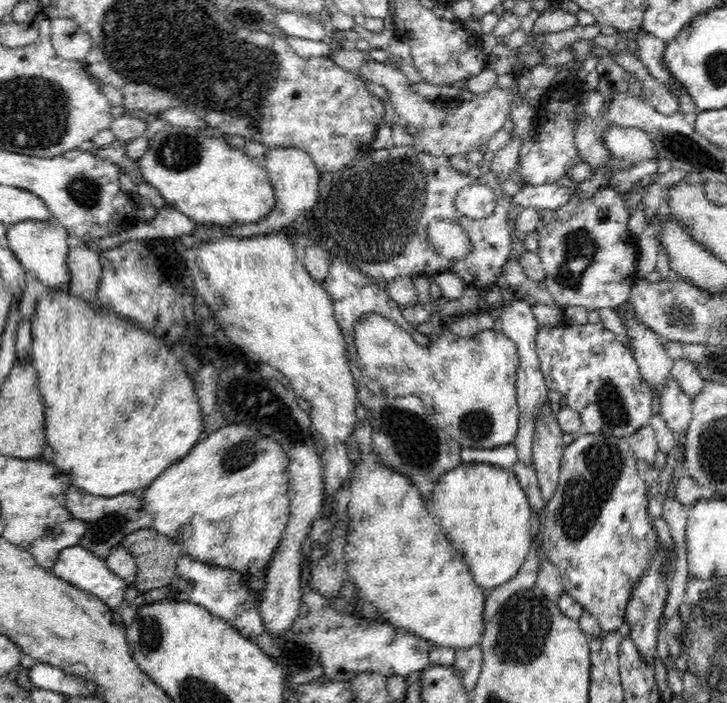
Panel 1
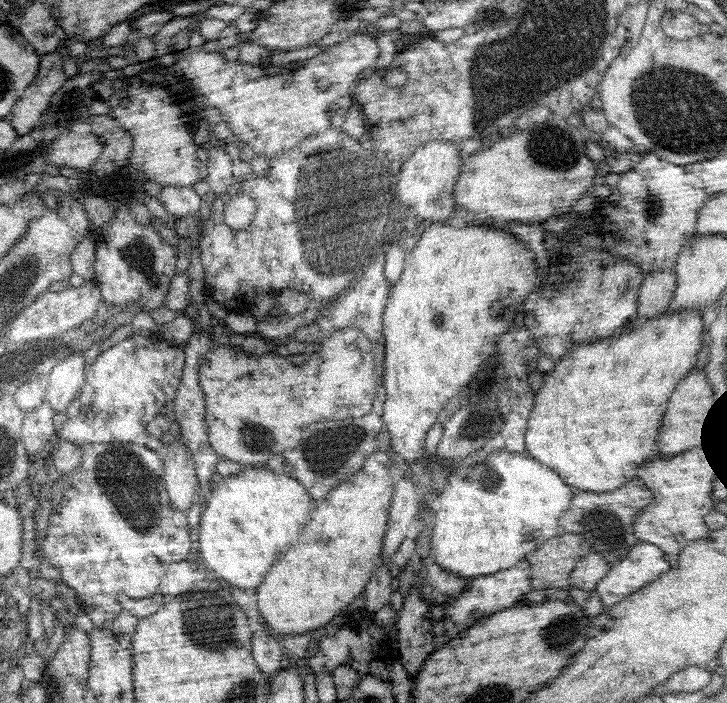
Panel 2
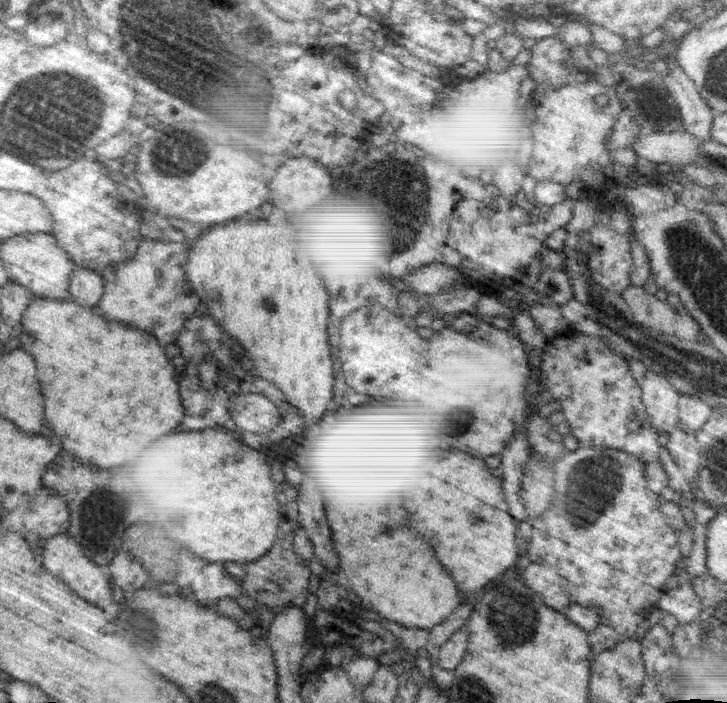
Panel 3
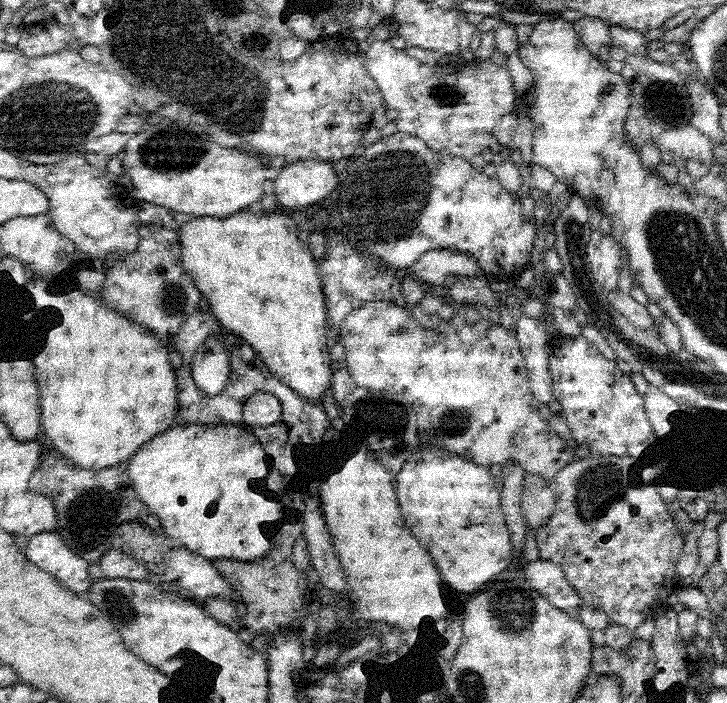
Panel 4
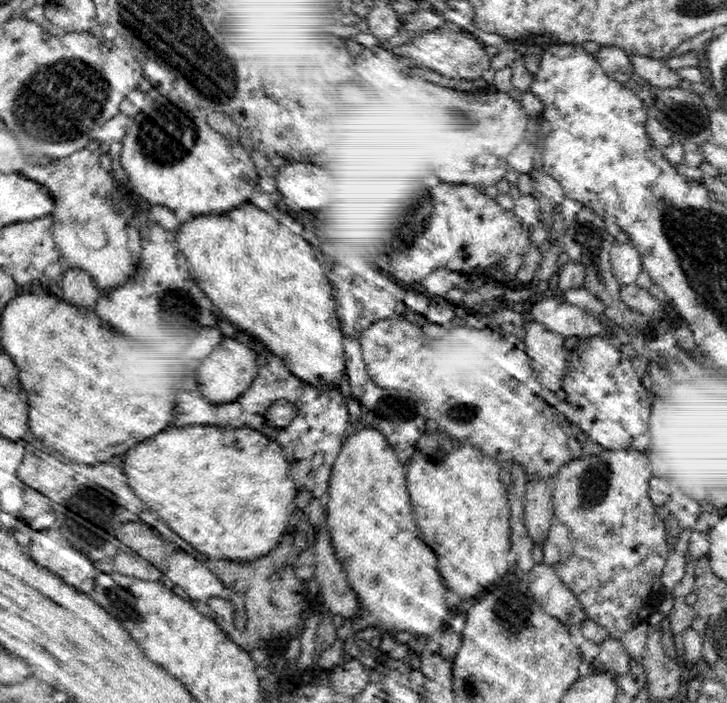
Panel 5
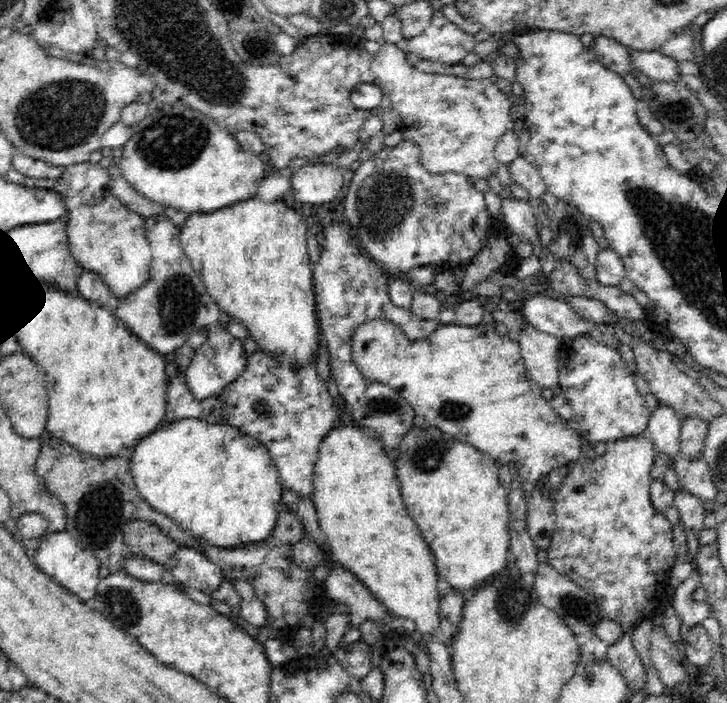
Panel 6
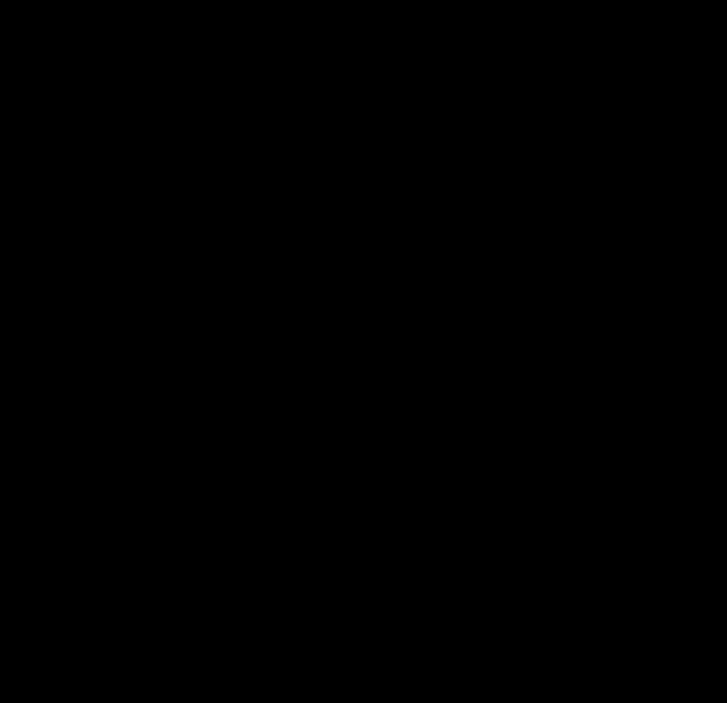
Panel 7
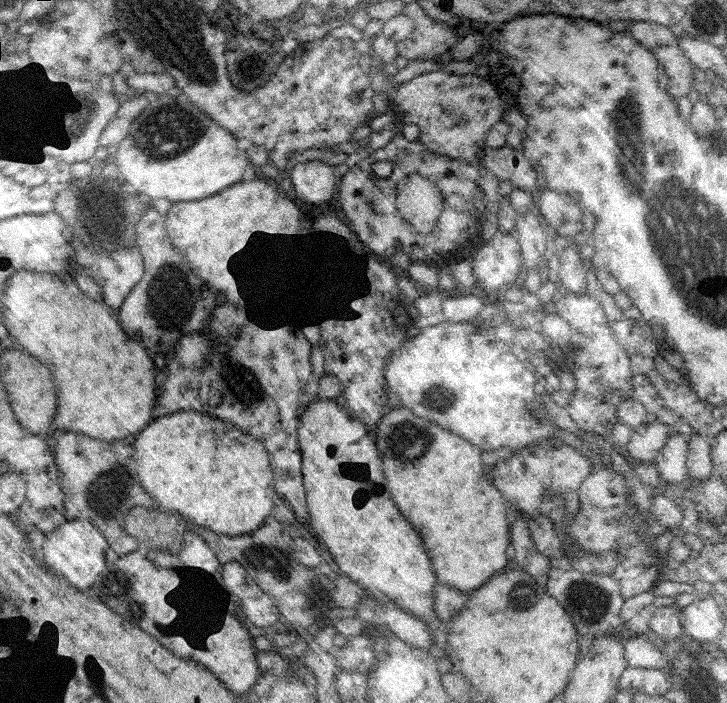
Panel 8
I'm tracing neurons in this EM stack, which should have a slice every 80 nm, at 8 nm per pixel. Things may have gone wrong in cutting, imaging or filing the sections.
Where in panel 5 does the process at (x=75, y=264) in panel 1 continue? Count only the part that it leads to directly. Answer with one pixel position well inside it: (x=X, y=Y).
(x=77, y=287)

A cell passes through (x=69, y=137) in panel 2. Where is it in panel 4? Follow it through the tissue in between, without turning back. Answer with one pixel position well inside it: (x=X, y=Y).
(x=686, y=143)

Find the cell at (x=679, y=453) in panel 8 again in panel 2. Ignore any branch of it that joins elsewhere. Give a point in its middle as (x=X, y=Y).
(x=64, y=380)

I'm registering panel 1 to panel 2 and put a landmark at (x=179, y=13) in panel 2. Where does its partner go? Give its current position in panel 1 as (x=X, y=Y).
(x=544, y=24)

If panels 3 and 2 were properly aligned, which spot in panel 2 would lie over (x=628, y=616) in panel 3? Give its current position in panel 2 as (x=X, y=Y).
(x=96, y=609)

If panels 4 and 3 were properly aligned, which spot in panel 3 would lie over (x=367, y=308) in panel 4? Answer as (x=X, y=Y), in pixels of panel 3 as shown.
(x=364, y=314)

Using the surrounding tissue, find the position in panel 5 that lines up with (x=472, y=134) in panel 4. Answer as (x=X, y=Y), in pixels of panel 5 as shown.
(x=485, y=160)

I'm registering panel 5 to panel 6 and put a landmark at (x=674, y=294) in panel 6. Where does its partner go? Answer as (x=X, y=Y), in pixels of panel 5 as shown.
(x=686, y=292)

